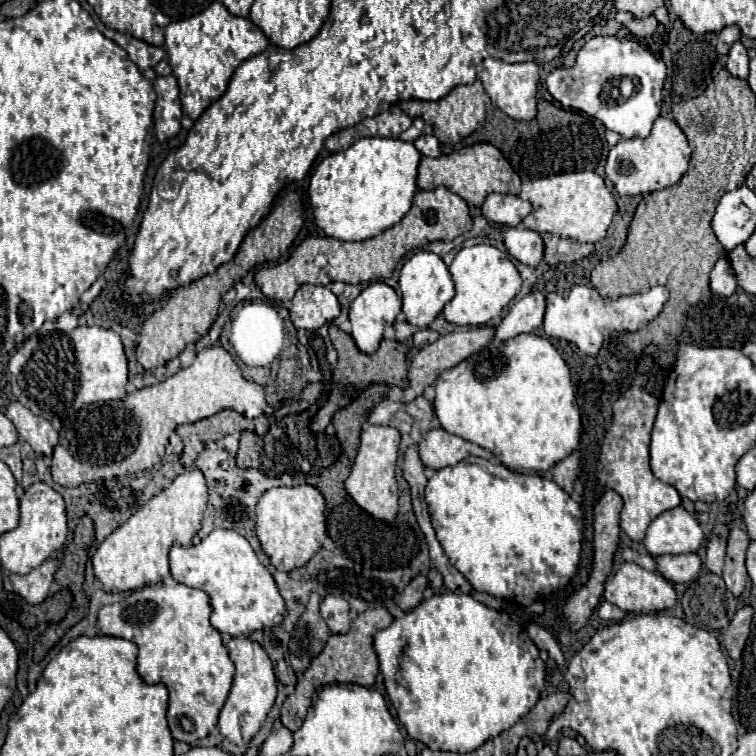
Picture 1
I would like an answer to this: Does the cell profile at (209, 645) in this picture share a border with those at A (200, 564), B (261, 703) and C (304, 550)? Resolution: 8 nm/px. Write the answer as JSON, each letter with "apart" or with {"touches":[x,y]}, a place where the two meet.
{"A":{"touches":[209,603]},"B":{"touches":[230,686]},"C":"apart"}

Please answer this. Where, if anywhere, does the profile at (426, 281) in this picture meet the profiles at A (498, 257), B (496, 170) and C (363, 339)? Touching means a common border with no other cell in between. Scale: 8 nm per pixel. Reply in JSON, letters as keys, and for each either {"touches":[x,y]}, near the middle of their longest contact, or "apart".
{"A":{"touches":[453,288]},"B":"apart","C":{"touches":[401,302]}}

